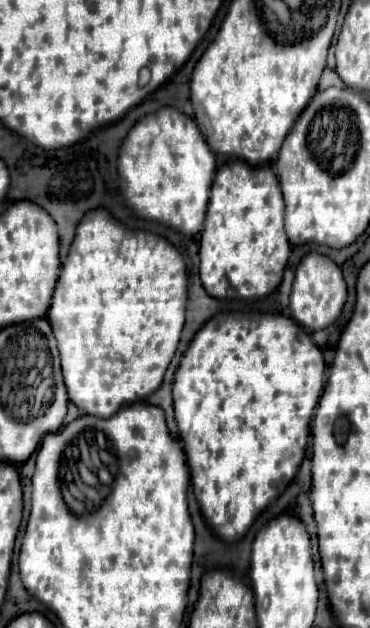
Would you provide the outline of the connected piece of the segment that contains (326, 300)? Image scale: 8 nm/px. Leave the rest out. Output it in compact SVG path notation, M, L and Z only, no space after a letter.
M309 253L297 267L295 271L295 281L293 281L293 291L291 291L291 317L305 327L307 331L319 331L327 329L337 321L337 317L343 311L343 305L347 301L347 285L343 281L341 269L323 255Z

